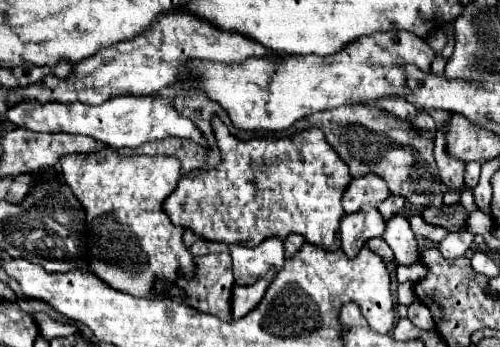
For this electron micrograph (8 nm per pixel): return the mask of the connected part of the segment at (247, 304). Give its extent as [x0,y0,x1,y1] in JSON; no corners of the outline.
[232,273,274,319]

